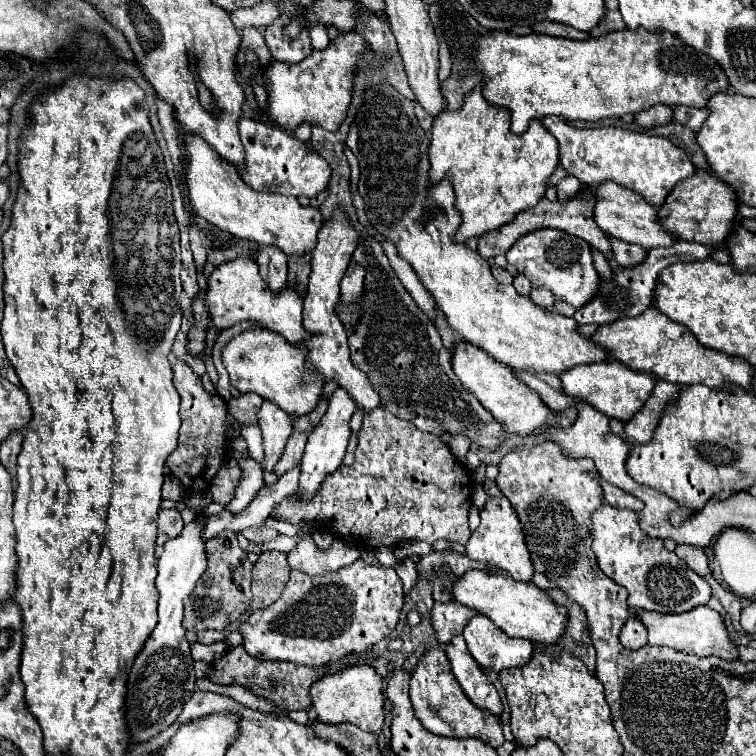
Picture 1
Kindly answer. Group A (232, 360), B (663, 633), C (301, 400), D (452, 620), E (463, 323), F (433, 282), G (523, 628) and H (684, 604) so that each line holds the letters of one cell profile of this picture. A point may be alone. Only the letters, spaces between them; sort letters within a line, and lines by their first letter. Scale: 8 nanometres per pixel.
A C
B
D
E F
G
H

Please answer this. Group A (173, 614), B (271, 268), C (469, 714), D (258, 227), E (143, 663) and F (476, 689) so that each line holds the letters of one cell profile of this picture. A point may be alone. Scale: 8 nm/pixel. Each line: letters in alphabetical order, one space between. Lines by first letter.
A E
B
C
D
F

